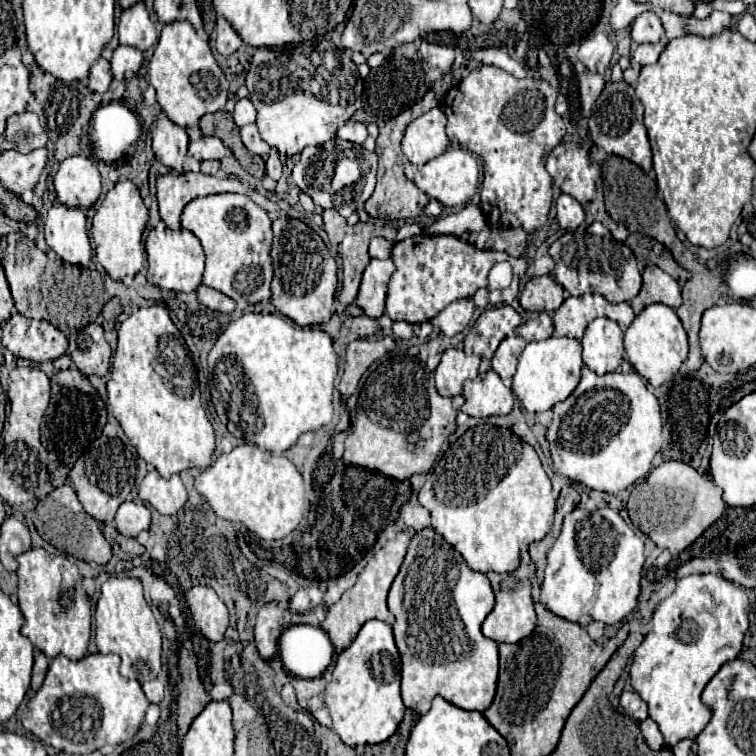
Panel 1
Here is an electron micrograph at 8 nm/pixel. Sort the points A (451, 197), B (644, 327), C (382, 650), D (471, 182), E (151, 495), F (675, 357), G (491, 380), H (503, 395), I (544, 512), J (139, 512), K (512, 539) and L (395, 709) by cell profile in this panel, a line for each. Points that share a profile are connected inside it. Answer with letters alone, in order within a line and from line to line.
A D
B F
C L
E
G H
I K
J

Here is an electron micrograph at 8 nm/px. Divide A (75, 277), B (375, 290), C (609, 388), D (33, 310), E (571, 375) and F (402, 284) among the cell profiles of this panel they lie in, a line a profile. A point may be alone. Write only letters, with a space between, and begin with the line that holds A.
A D
B
C
E
F

